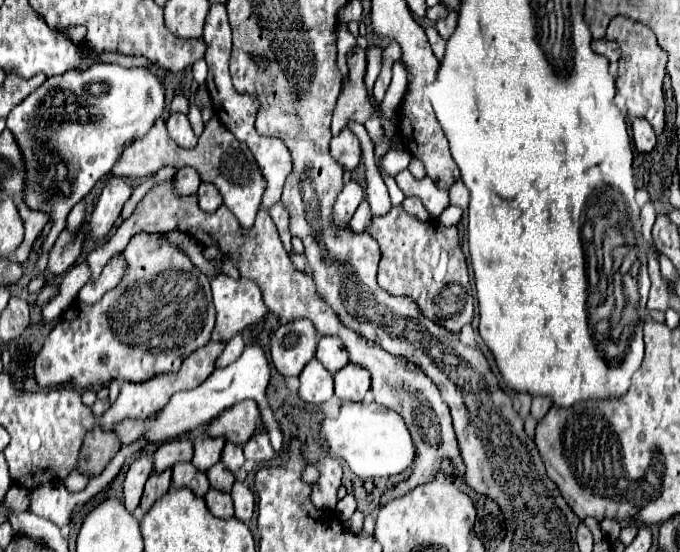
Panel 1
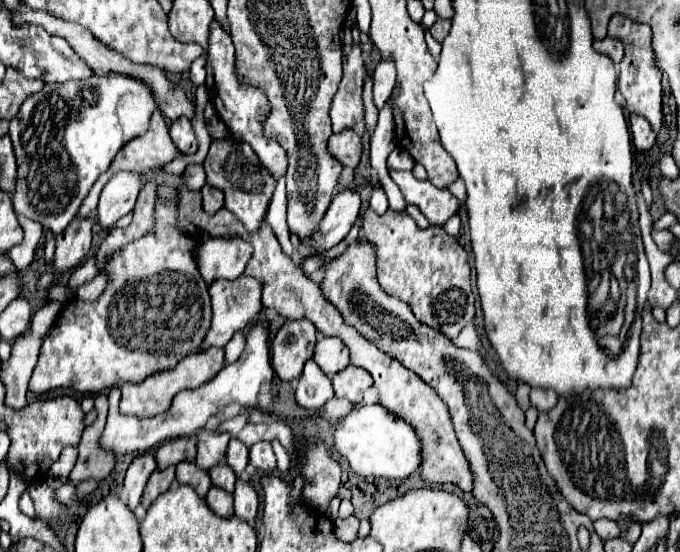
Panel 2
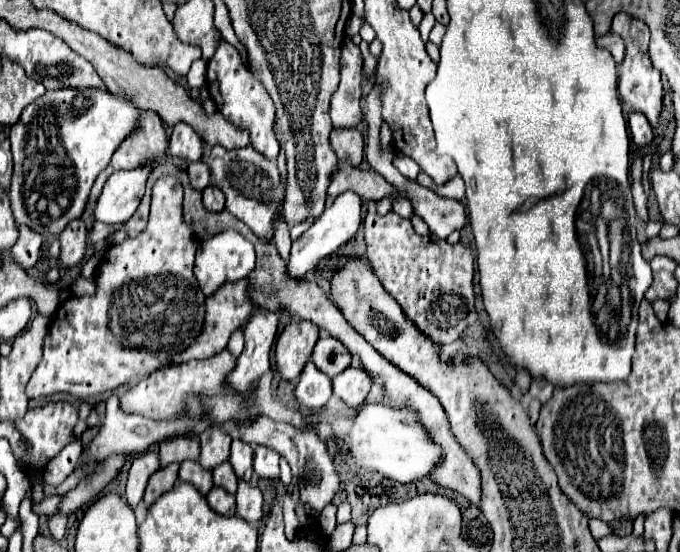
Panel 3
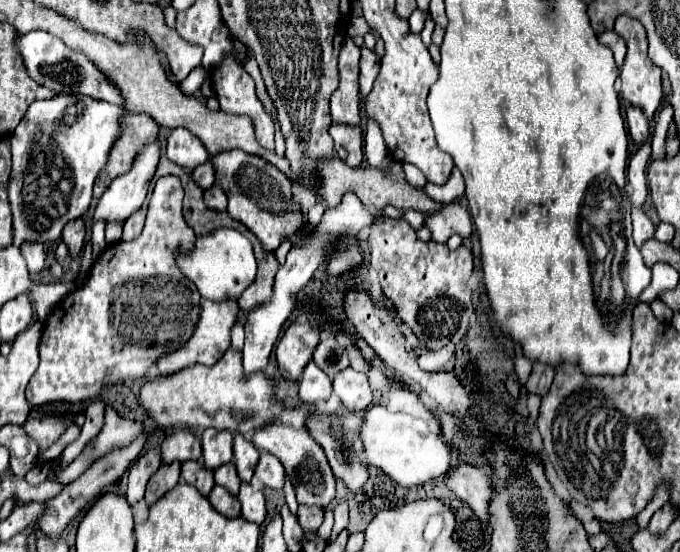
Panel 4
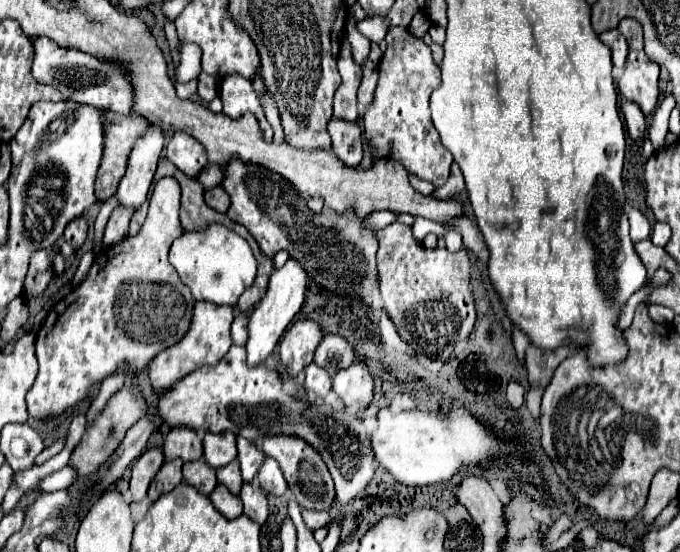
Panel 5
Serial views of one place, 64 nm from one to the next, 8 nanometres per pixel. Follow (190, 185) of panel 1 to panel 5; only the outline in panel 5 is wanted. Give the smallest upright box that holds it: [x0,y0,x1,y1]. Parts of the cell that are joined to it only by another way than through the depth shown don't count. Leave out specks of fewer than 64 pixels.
[198,164,224,190]

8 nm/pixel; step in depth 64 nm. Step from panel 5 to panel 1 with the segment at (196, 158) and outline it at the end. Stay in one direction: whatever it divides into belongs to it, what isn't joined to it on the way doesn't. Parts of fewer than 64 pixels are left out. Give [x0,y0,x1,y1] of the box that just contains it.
[166,112,198,148]

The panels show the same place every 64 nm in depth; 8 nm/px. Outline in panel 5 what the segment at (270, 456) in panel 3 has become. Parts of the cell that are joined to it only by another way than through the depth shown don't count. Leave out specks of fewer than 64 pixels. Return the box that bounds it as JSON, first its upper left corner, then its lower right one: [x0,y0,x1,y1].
[256,458,288,496]

